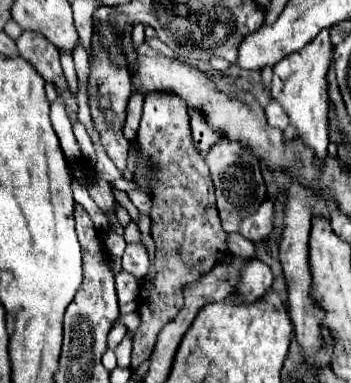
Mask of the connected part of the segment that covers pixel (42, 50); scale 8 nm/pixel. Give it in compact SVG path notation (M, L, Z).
M22 31L22 35L16 39L16 47L20 55L28 59L46 81L52 81L56 85L58 93L64 93L68 115L74 121L78 105L66 89L66 77L60 67L60 51L50 41L46 41L40 33L32 33L32 31Z

